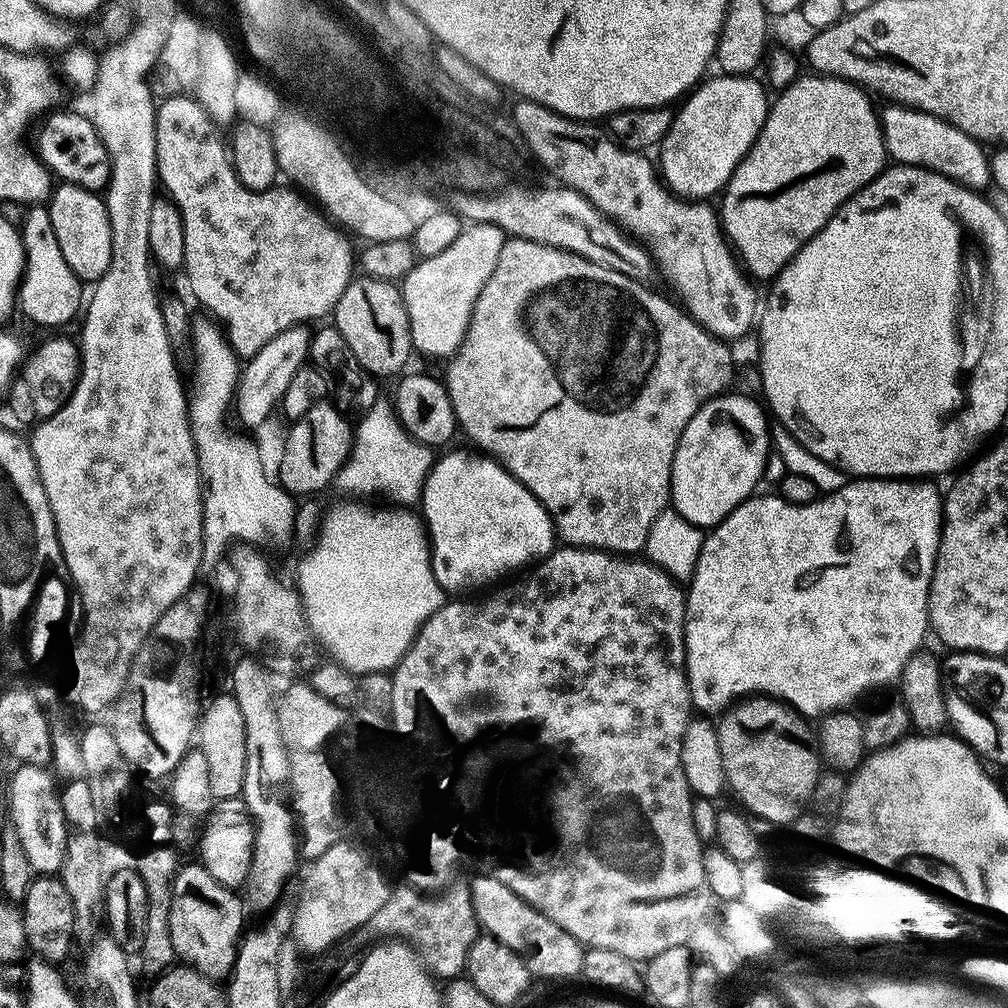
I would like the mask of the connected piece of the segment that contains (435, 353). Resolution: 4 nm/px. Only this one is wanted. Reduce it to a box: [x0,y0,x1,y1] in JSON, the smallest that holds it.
[402,224,506,360]

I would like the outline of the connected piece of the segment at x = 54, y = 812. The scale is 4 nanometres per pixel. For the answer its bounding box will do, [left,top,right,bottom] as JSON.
[10,765,68,877]

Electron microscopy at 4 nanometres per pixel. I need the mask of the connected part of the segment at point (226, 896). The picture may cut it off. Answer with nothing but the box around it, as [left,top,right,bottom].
[170,862,246,982]

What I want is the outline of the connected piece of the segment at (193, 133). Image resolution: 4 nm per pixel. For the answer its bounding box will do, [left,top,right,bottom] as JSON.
[156,96,356,360]

